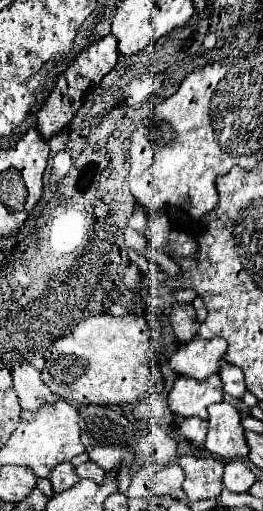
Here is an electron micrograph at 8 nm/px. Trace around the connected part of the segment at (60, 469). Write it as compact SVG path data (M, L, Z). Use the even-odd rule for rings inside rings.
M65 462L65 464L53 468L53 474L51 474L49 480L51 480L55 492L65 492L65 490L73 488L79 482L79 474L77 474L73 464Z

